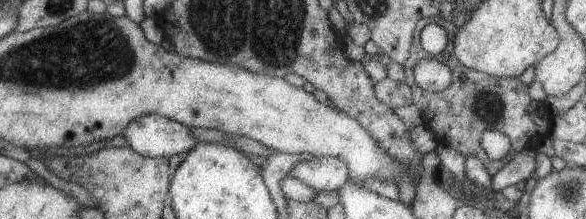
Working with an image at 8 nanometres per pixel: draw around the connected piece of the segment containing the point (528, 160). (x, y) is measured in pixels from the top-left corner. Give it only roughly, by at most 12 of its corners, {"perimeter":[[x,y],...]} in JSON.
{"perimeter":[[536,149],[515,154],[491,175],[491,188],[531,177]]}

